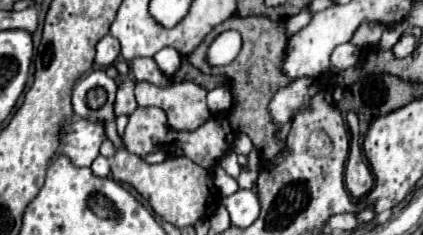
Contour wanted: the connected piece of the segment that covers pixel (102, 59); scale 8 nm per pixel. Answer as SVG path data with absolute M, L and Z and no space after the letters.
M106 34L98 44L96 44L96 64L98 66L102 66L102 68L106 68L106 66L110 66L116 58L118 58L118 54L120 54L120 44L118 44L118 40L114 38L114 36L110 36L110 34Z

